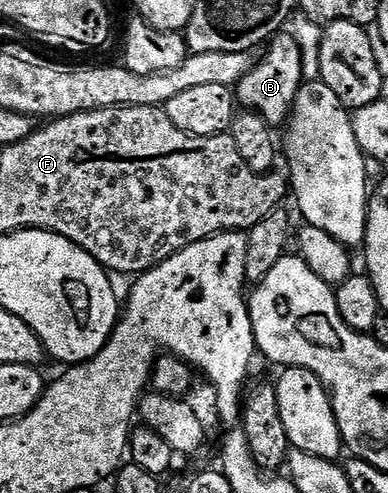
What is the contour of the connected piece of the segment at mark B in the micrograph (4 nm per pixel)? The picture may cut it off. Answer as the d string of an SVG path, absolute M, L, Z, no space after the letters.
M286 33L274 35L264 48L265 56L258 58L253 67L235 85L235 98L246 112L263 117L269 124L284 124L293 109L305 75L305 59L301 47Z

